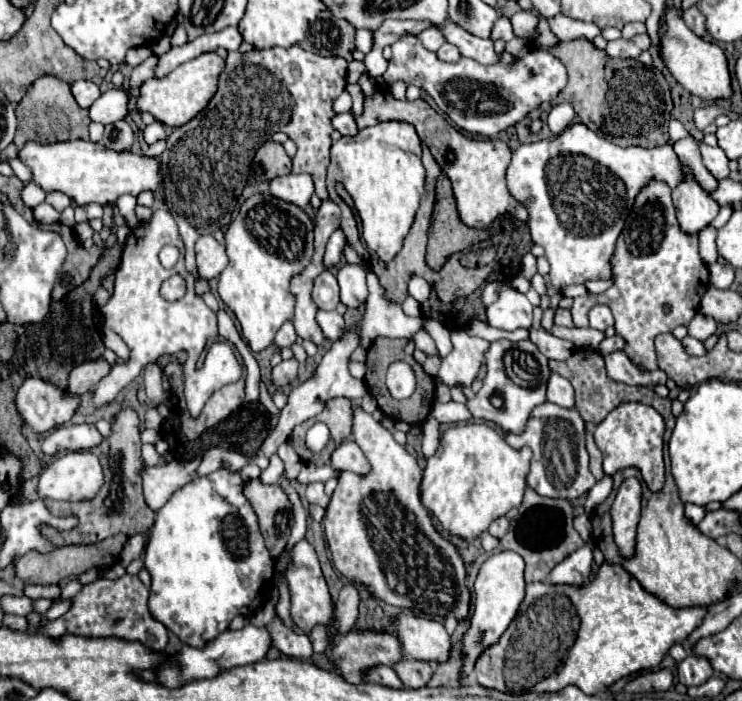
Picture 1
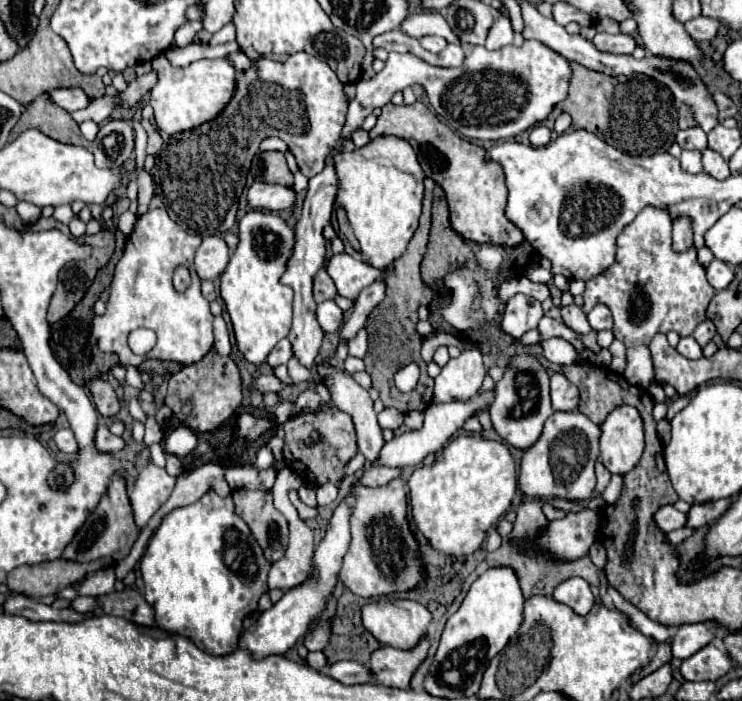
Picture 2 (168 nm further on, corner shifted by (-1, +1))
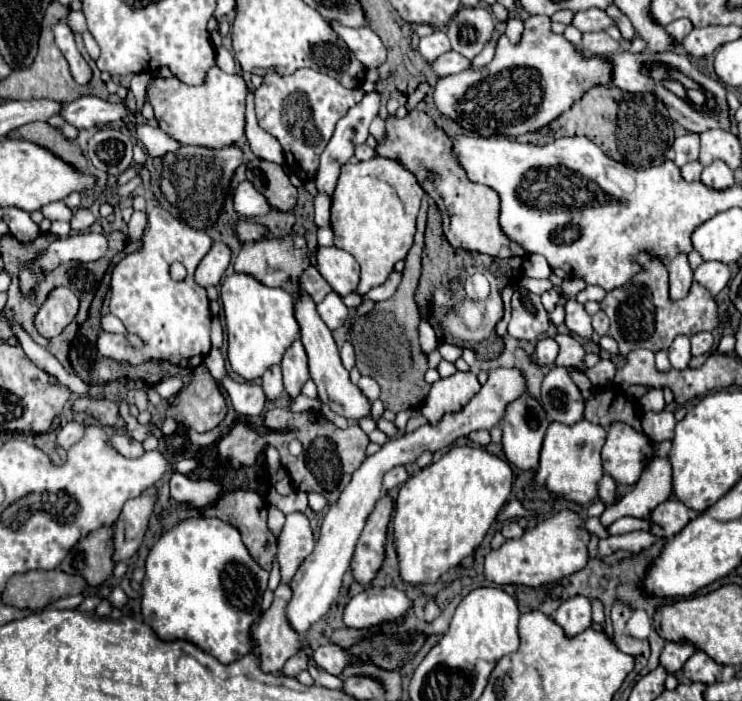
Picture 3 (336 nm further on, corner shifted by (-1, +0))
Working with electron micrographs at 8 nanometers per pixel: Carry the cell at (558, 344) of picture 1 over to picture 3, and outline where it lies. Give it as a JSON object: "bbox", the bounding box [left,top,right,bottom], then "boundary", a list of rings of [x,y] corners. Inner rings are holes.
{"bbox":[535,337,559,367],"boundary":[[[545,337],[537,343],[535,347],[535,357],[539,359],[539,365],[545,365],[545,367],[551,367],[555,363],[555,357],[559,353],[559,345],[555,339],[551,337]]]}

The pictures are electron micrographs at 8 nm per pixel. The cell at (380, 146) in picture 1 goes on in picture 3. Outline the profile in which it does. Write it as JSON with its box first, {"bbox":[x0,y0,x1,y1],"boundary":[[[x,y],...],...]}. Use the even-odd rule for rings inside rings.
{"bbox":[331,155,423,295],"boundary":[[[377,155],[369,161],[343,165],[331,197],[331,229],[335,233],[335,247],[351,253],[361,265],[361,281],[355,293],[365,295],[371,287],[381,285],[395,263],[405,259],[413,245],[421,195],[423,187],[397,159]]]}

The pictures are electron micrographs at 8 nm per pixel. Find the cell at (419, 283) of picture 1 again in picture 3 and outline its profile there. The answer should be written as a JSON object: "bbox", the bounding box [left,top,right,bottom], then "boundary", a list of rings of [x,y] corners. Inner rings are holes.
{"bbox":[419,319,437,353],"boundary":[[[421,319],[421,323],[419,323],[419,335],[421,335],[421,349],[423,349],[425,353],[429,353],[429,351],[433,351],[433,349],[437,347],[435,331],[433,331],[433,327],[429,325],[427,319]]]}

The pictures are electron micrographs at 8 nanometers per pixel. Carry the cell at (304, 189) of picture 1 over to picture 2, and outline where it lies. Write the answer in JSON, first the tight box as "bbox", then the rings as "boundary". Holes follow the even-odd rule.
{"bbox":[247,182,295,212],"boundary":[[[253,182],[249,192],[247,192],[247,202],[253,210],[269,210],[269,212],[279,212],[295,202],[295,192],[293,188],[285,188],[279,184],[263,184],[263,182]]]}

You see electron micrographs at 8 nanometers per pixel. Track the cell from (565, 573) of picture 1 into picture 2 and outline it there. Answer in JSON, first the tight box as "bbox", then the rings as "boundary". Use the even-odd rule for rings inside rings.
{"bbox":[553,578,595,616],"boundary":[[[569,578],[569,580],[561,582],[555,588],[553,598],[559,604],[567,604],[579,616],[585,616],[595,604],[591,588],[589,588],[589,584],[583,578]]]}

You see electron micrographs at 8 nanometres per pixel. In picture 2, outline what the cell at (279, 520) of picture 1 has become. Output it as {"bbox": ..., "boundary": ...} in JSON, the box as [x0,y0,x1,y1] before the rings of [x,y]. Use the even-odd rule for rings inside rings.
{"bbox":[233,490,289,564],"boundary":[[[235,490],[233,494],[235,512],[247,522],[257,544],[263,548],[265,558],[273,564],[283,558],[287,548],[289,530],[287,520],[273,506],[271,492],[263,490]]]}

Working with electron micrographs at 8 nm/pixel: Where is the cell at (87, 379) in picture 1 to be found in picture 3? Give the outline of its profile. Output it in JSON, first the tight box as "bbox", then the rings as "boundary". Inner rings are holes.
{"bbox":[73,397,125,427],"boundary":[[[83,397],[73,405],[75,411],[87,411],[91,413],[101,425],[109,425],[109,427],[123,427],[125,421],[119,415],[119,405],[109,401],[109,399],[91,399],[91,397]]]}

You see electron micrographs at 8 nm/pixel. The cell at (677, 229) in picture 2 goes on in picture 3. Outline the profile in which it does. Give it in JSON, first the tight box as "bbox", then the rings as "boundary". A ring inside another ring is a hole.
{"bbox":[667,253,693,299],"boundary":[[[685,253],[675,255],[667,263],[667,269],[669,269],[669,287],[671,287],[669,293],[671,293],[671,299],[685,297],[689,293],[689,287],[691,287],[691,281],[693,281],[693,271],[689,267],[687,255]]]}

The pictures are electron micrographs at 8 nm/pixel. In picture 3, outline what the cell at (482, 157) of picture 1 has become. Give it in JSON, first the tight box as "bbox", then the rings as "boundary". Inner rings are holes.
{"bbox":[375,111,525,257],"boundary":[[[409,111],[407,117],[387,115],[385,141],[377,143],[375,151],[383,157],[395,157],[407,165],[419,185],[439,205],[443,215],[443,233],[453,247],[487,253],[491,257],[525,257],[525,249],[511,241],[499,225],[499,195],[495,189],[469,181],[457,155],[453,153],[451,137],[439,129],[425,111]]]}

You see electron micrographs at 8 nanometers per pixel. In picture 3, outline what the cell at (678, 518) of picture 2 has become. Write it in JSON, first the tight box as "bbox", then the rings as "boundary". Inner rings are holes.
{"bbox":[609,517,651,535],"boundary":[[[621,517],[613,525],[609,525],[609,534],[621,535],[621,533],[637,531],[637,529],[645,529],[645,531],[651,529],[651,521],[649,519],[639,519],[639,517]]]}

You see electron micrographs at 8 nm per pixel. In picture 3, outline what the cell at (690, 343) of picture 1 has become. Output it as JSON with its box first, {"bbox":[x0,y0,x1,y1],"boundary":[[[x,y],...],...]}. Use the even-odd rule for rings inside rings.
{"bbox":[669,335,693,369],"boundary":[[[679,335],[669,347],[669,361],[671,361],[671,365],[675,369],[685,369],[685,367],[689,367],[691,357],[693,355],[691,355],[691,341],[689,341],[689,337]]]}

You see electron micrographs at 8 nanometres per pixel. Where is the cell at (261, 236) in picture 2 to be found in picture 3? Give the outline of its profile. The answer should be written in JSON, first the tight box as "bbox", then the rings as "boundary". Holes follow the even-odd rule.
{"bbox":[221,273,299,381],"boundary":[[[231,273],[221,285],[221,301],[227,321],[227,359],[235,373],[253,381],[265,373],[267,367],[281,363],[285,349],[299,337],[299,323],[295,319],[295,299],[285,289],[273,289],[247,273]]]}

